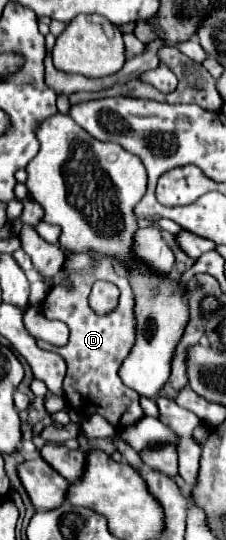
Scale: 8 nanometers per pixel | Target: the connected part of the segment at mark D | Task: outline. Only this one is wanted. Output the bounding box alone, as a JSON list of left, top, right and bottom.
[37,253,145,431]

